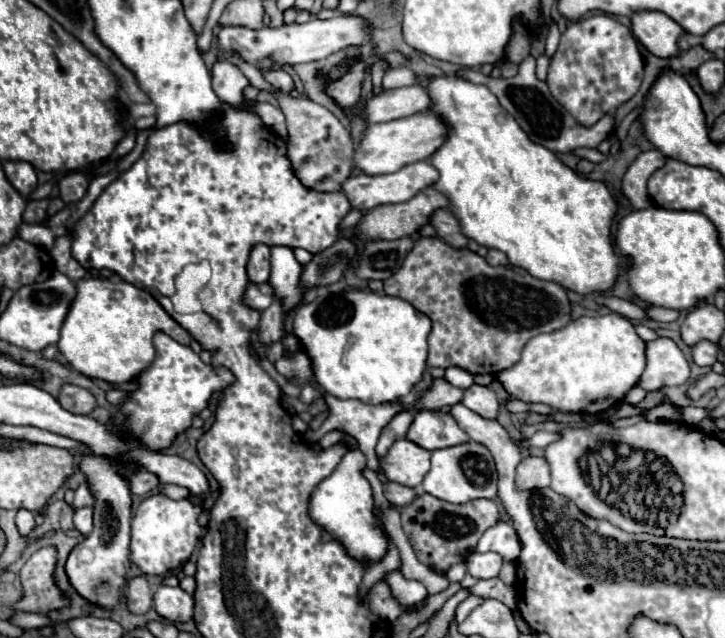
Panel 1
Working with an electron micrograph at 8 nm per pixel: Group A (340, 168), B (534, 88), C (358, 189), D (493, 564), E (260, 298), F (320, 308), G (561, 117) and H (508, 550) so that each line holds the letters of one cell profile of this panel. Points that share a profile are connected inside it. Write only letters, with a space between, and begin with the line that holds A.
A
B G
C
D
E
F
H

